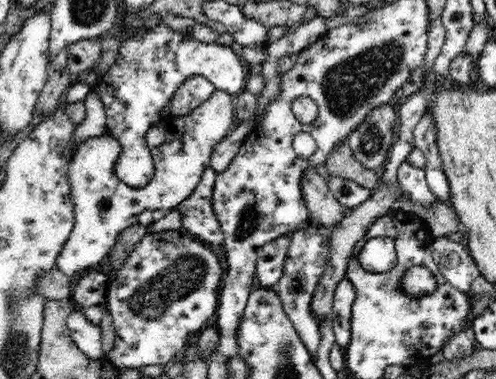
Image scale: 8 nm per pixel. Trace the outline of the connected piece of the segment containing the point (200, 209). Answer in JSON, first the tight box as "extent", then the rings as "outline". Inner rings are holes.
{"extent":[177,164,223,246],"outline":[[[208,164],[194,192],[178,204],[177,209],[183,220],[182,228],[186,229],[190,235],[204,244],[222,246],[223,230],[212,209],[212,194],[216,178],[216,171]]]}

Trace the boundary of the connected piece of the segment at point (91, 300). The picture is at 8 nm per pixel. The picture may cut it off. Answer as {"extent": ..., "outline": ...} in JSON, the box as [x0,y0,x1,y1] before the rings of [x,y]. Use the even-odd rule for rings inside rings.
{"extent":[71,271,109,308],"outline":[[[86,271],[75,279],[71,292],[72,304],[76,308],[100,305],[106,301],[109,277],[103,272]]]}

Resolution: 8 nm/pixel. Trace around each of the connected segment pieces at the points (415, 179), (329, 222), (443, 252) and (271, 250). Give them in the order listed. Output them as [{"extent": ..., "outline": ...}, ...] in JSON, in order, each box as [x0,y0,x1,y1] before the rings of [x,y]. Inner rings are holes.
[{"extent":[396,160,436,208],"outline":[[[402,160],[400,166],[398,166],[396,178],[402,191],[410,200],[424,208],[434,206],[436,196],[427,185],[424,169],[416,168],[405,160]]]},{"extent":[301,171,346,230],"outline":[[[306,171],[301,178],[303,200],[307,202],[309,219],[318,220],[328,230],[346,215],[344,205],[340,204],[330,191],[327,180],[316,171]]]},{"extent":[430,237,480,292],"outline":[[[437,237],[432,239],[430,248],[447,282],[462,292],[470,291],[470,284],[480,275],[480,271],[466,244],[452,241],[447,237]]]},{"extent":[256,235,290,289],"outline":[[[287,235],[275,238],[265,244],[257,253],[256,272],[259,285],[264,289],[275,286],[283,275],[285,256],[290,239]]]}]

